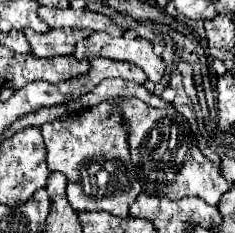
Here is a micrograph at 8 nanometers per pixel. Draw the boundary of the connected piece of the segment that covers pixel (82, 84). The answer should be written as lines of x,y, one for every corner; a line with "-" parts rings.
94,58
92,68
86,74
76,78
76,84
78,84
76,96
84,96
86,92
96,88
106,78
126,78
126,80
134,80
134,82
140,82
140,84
146,82
146,74
142,72
142,68
138,68
138,66
130,64
130,62

